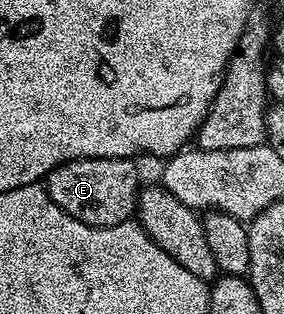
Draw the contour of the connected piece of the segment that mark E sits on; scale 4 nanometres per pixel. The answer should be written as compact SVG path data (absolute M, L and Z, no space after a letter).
M85 158L84 160L71 160L68 164L57 166L45 178L45 187L49 198L61 206L77 222L85 222L89 226L98 228L108 228L124 224L126 220L132 219L136 215L139 202L141 183L139 184L139 168L134 159L131 158Z

